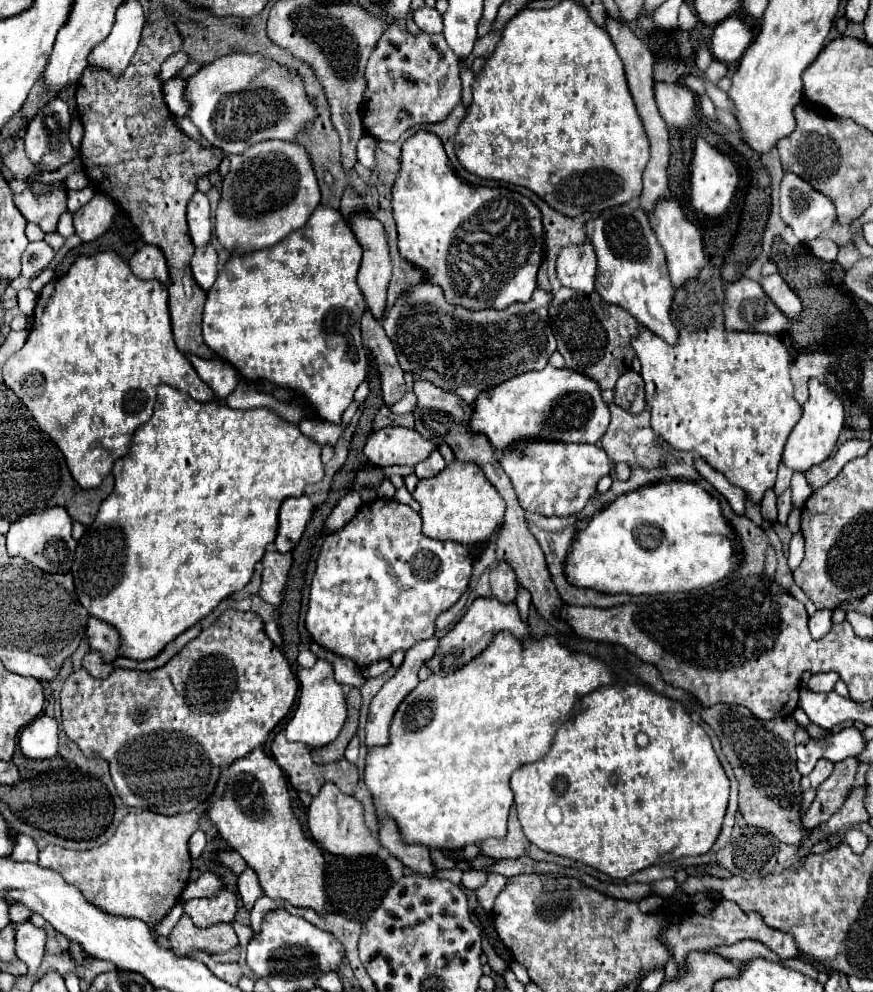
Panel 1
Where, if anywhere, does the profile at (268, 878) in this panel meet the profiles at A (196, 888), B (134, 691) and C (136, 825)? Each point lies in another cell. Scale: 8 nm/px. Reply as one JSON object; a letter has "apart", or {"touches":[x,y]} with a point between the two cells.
{"A":"apart","B":{"touches":[227,768]},"C":{"touches":[208,807]}}

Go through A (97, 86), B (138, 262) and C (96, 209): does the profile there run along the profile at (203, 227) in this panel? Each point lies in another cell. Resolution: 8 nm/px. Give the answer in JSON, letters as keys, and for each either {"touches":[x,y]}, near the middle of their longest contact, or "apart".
{"A":{"touches":[187,222]},"B":"apart","C":"apart"}

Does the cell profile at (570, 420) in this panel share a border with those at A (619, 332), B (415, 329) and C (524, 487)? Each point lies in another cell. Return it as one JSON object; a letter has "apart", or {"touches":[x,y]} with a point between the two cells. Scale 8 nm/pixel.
{"A":{"touches":[584,376]},"B":{"touches":[507,379]},"C":{"touches":[550,441]}}

